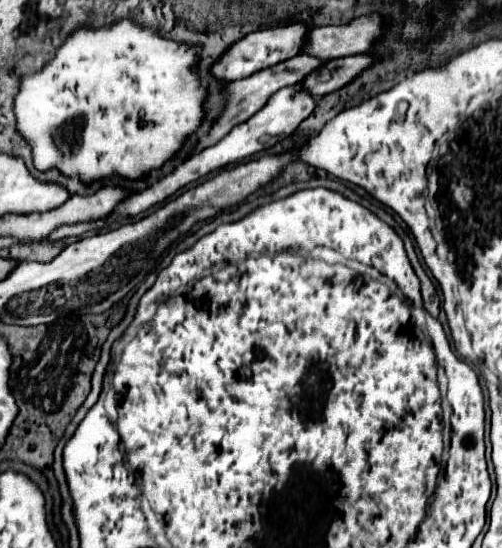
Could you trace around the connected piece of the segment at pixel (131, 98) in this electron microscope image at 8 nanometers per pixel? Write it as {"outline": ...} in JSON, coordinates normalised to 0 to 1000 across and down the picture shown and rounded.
{"outline":[[[259,36],[219,51],[143,58],[84,131],[44,142],[32,175],[36,237],[64,266],[68,303],[84,314],[108,303],[135,321],[155,318],[175,336],[219,318],[283,325],[303,307],[319,307],[402,219],[410,153],[382,131],[390,95],[394,88],[327,73],[315,58],[279,51]]]}

